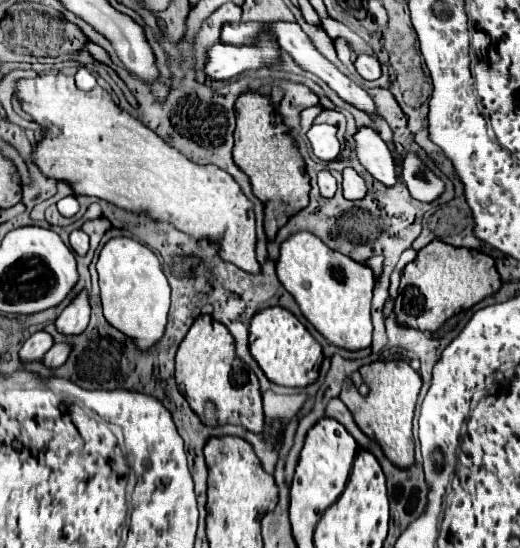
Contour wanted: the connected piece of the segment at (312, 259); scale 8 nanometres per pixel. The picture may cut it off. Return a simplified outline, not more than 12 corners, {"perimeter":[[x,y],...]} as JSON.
{"perimeter":[[310,232],[276,272],[334,346],[372,344],[374,272]]}

